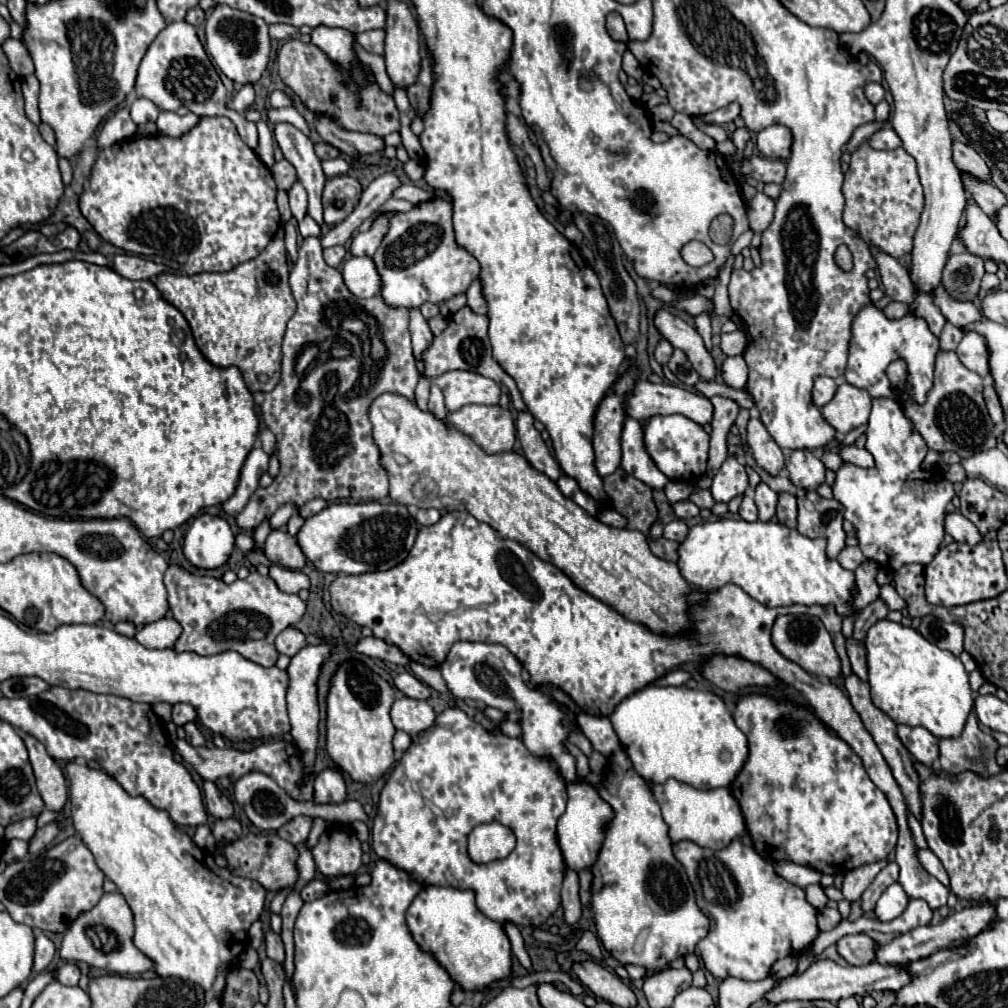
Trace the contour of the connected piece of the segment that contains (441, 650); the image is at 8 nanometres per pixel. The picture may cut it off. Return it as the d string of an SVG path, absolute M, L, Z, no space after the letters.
M449 511L449 513L441 515L441 519L439 519L437 523L433 523L433 525L429 525L429 527L419 527L419 531L417 531L417 541L415 541L413 549L409 551L409 557L407 557L401 565L395 565L393 569L387 569L387 571L373 571L373 573L359 573L359 575L345 575L345 573L339 573L337 579L329 585L329 593L331 593L331 607L333 607L333 611L337 611L339 615L343 615L343 617L355 621L355 623L361 625L361 627L369 627L377 639L383 639L383 641L389 643L389 645L397 645L397 647L401 649L401 653L405 653L411 661L417 661L417 663L421 663L421 665L425 665L425 667L439 667L441 661L445 661L445 657L447 657L451 645L457 643L457 641L481 641L481 643L499 643L499 645L505 645L505 647L519 659L519 663L531 673L531 685L533 685L533 687L541 687L541 685L557 687L557 689L561 689L563 693L567 693L583 713L589 713L589 715L611 715L613 709L615 709L625 697L629 697L629 695L635 693L637 689L647 687L647 685L653 683L655 679L663 677L663 669L671 671L671 669L675 669L675 667L679 667L681 663L687 663L687 661L703 661L703 659L705 659L707 655L711 655L711 653L737 655L737 657L743 657L743 659L747 659L747 661L753 661L753 663L763 665L763 667L769 669L773 675L777 675L779 679L783 679L787 685L793 685L793 687L809 701L809 705L813 707L813 711L817 713L817 717L821 717L821 721L823 721L825 725L829 725L831 729L835 729L835 731L839 733L839 737L861 757L861 761L863 761L863 765L865 765L865 769L867 769L867 773L869 773L869 777L871 777L871 781L887 795L889 805L891 805L891 809L893 809L893 813L895 813L895 817L897 817L897 827L899 827L899 841L897 841L897 849L895 849L895 863L899 865L899 883L901 883L901 887L905 889L905 893L907 893L911 899L923 899L923 901L927 901L927 905L929 905L931 909L939 909L939 907L947 905L949 889L947 889L945 885L941 885L933 875L925 873L925 869L921 869L921 863L917 861L917 845L915 845L915 841L913 841L913 835L911 835L911 829L909 829L909 823L907 823L907 805L905 805L903 793L901 793L897 781L893 779L891 769L889 769L887 761L883 759L879 747L875 745L873 737L871 737L869 731L863 727L861 717L859 717L857 711L853 709L849 697L847 697L841 689L837 689L833 683L823 683L819 677L813 677L813 675L805 673L799 665L787 661L787 659L773 647L773 643L771 643L771 627L773 627L773 621L777 619L777 615L785 615L785 613L789 613L791 609L787 609L787 607L775 607L775 609L773 609L773 607L765 607L765 605L761 605L759 601L755 601L753 597L749 597L741 587L737 587L737 585L725 585L725 587L721 587L719 591L709 593L707 605L699 605L699 607L693 607L693 609L689 611L691 617L693 617L693 627L691 627L691 633L689 633L689 635L677 635L677 637L655 635L655 633L651 633L645 625L633 623L633 621L625 619L623 615L619 615L617 611L613 611L609 605L603 605L601 601L597 601L597 599L591 597L589 593L585 593L585 591L581 591L579 587L575 587L573 581L571 581L563 571L559 571L559 569L557 569L555 565L551 565L551 563L541 561L537 555L533 555L533 553L531 553L527 547L523 547L521 543L499 537L487 523L477 521L469 511Z

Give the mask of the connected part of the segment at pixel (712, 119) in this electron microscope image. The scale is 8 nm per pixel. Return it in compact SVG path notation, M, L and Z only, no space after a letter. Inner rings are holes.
M731 103L731 105L727 105L727 107L723 107L723 109L717 109L717 111L709 113L709 115L703 115L701 119L703 119L703 121L707 121L707 123L723 125L723 123L733 121L733 119L739 115L739 111L741 111L739 103Z

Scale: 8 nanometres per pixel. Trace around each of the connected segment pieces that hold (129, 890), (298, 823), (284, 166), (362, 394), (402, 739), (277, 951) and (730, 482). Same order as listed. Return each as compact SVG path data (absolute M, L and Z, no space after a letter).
M73 761L65 769L71 789L73 827L93 853L97 867L127 899L135 915L135 945L155 961L161 977L181 977L209 989L215 983L217 971L235 965L247 947L247 931L263 911L265 889L253 879L243 879L229 869L217 867L213 855L193 845L191 837L179 831L163 809L153 807L141 795L129 795L109 773Z
M293 817L291 821L287 821L285 825L281 825L281 829L277 829L277 835L293 845L299 845L301 841L305 841L305 837L309 835L309 829L313 825L311 817Z
M279 161L271 167L271 173L273 173L273 179L277 183L277 189L291 189L291 185L299 179L297 177L297 171L293 169L293 165L289 165L289 161Z
M305 239L299 249L299 259L291 269L289 283L297 301L297 311L289 319L283 339L281 381L273 391L265 393L265 401L261 405L265 425L277 437L277 457L281 471L267 489L257 489L245 509L237 515L237 525L243 529L255 529L263 519L271 517L285 503L303 507L315 497L323 497L327 501L343 497L381 501L389 493L389 479L385 467L379 463L381 453L371 437L369 405L381 393L397 393L409 401L415 399L419 373L411 353L409 311L393 309L385 305L381 297L365 299L363 305L357 305L357 297L353 297L353 293L345 287L341 273L323 261L321 249L323 247L319 239Z
M397 731L397 733L395 733L395 737L393 737L393 747L396 761L401 760L403 751L409 749L411 741L413 741L413 739L411 739L411 735L407 735L407 733L403 733L403 731Z
M267 929L267 931L265 931L265 945L267 945L267 955L269 955L273 961L283 963L283 959L285 959L283 941L281 941L281 937L279 937L273 929Z
M727 457L717 475L713 477L711 493L715 501L731 501L735 495L743 495L747 489L747 471L745 465L735 457Z

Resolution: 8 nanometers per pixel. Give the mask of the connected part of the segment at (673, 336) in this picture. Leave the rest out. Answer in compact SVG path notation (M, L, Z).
M659 309L653 317L653 323L659 329L659 333L663 335L663 339L667 339L675 349L681 349L687 355L687 359L693 363L693 367L697 369L701 379L711 381L715 377L713 357L705 349L703 339L695 331L695 327L685 323L681 317L669 313L667 309Z

